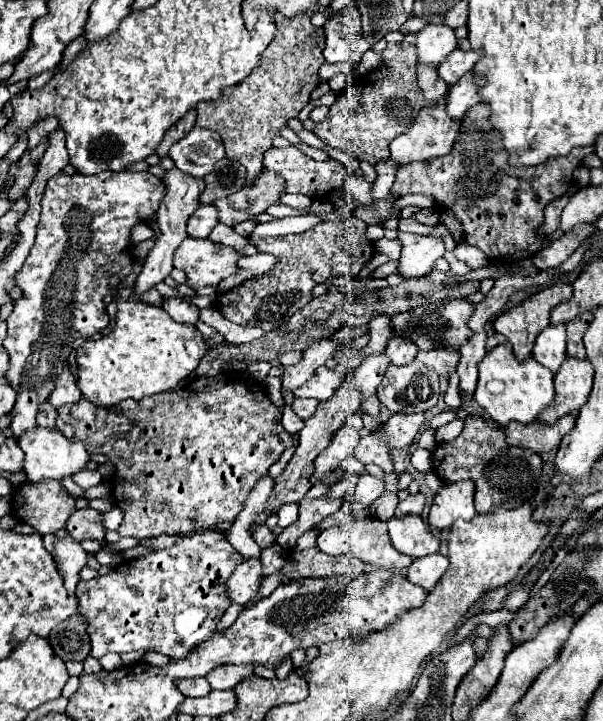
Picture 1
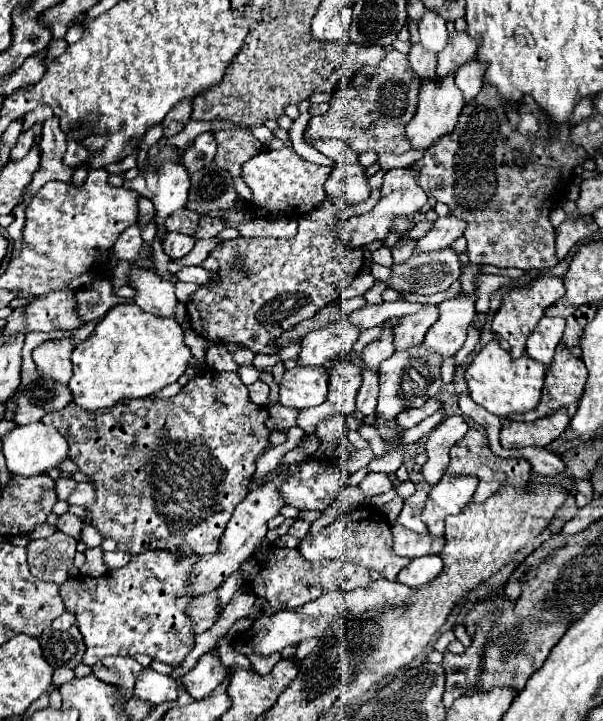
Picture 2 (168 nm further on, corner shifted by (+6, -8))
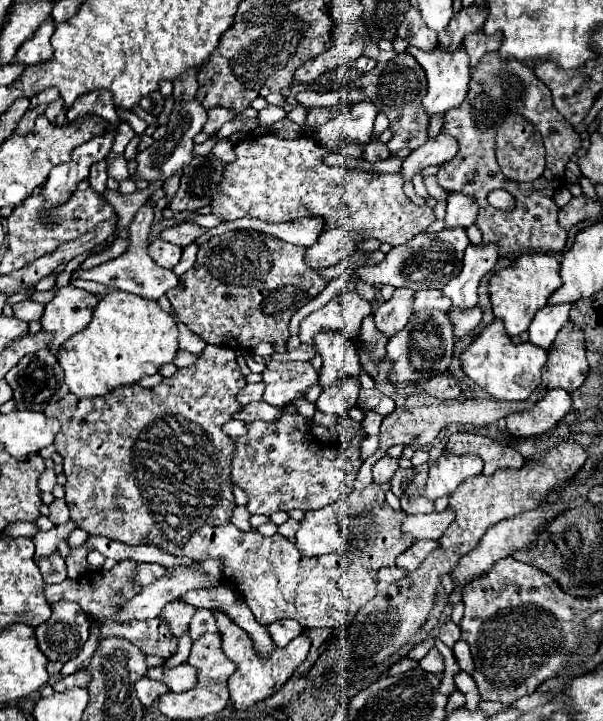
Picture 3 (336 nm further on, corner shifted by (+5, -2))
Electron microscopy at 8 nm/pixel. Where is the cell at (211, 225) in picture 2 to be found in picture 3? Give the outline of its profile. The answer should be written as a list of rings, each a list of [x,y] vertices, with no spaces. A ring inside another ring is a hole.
[[[179,223],[179,225],[163,229],[159,239],[173,243],[173,245],[179,245],[179,247],[187,247],[189,243],[193,243],[203,233],[205,233],[205,229],[195,225],[195,223]]]

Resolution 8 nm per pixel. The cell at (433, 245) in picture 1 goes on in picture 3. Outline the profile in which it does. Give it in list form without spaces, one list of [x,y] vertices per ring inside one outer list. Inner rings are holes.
[[[451,193],[447,199],[447,215],[445,227],[469,227],[477,219],[477,203],[471,195]]]

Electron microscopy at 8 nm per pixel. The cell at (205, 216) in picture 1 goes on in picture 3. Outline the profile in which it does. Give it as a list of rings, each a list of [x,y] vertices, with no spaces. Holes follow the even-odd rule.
[[[155,239],[149,245],[149,255],[155,259],[155,263],[159,267],[173,269],[179,263],[179,259],[181,259],[181,247],[173,245],[173,243],[163,243],[161,239]]]

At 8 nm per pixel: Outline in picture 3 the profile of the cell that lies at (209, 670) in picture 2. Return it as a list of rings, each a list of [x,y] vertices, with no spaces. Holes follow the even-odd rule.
[[[181,663],[177,667],[149,667],[145,677],[149,679],[155,679],[155,681],[163,681],[169,691],[173,693],[183,693],[183,691],[189,691],[191,687],[195,687],[197,683],[197,671],[195,667],[191,667],[189,663]]]

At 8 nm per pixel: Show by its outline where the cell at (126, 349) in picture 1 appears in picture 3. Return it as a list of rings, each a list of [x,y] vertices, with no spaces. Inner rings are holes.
[[[113,291],[99,299],[99,305],[95,307],[91,323],[79,335],[71,335],[69,343],[65,343],[61,351],[57,353],[57,361],[65,373],[65,383],[69,391],[85,399],[85,397],[105,395],[107,391],[119,385],[133,385],[145,375],[155,375],[161,365],[173,361],[177,349],[179,349],[177,347],[177,323],[169,313],[165,313],[157,305],[157,301],[141,299],[125,291]]]

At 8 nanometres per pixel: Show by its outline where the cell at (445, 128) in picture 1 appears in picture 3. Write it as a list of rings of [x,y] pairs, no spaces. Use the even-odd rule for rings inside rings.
[[[437,45],[433,51],[421,51],[415,46],[408,46],[406,52],[417,59],[417,63],[423,67],[427,73],[429,89],[427,95],[423,97],[423,107],[429,115],[435,113],[447,113],[451,107],[459,107],[461,99],[465,99],[469,81],[471,81],[471,71],[469,71],[469,57],[465,55],[465,47],[457,47],[457,51],[441,51]]]

